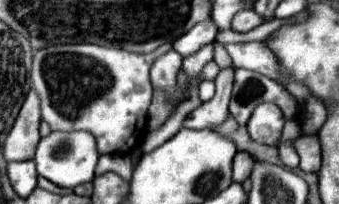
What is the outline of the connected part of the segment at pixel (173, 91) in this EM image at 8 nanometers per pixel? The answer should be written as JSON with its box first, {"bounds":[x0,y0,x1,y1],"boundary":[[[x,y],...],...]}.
{"bounds":[150,49,182,99],"boundary":[[[170,49],[162,57],[158,57],[156,63],[152,65],[152,71],[150,71],[152,85],[164,89],[172,99],[180,99],[182,95],[180,95],[180,89],[176,85],[176,73],[180,71],[180,67],[182,67],[180,53]]]}

